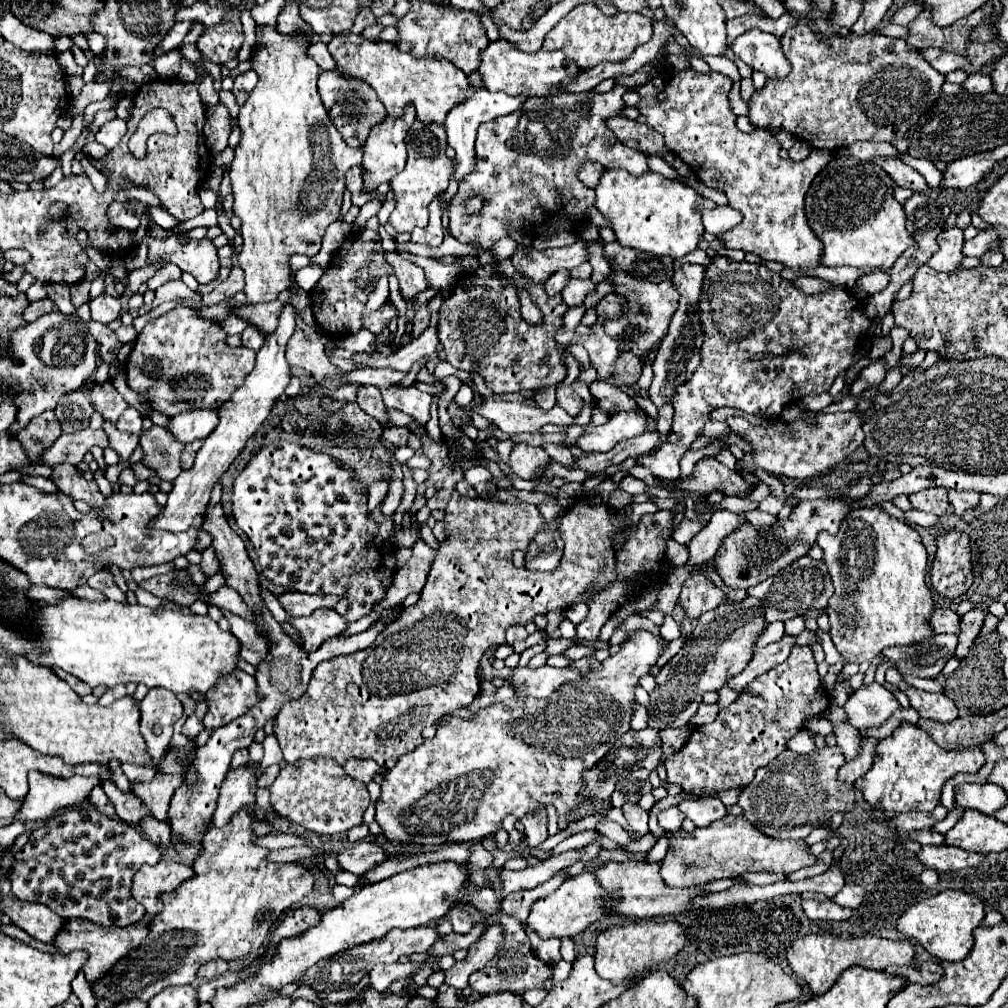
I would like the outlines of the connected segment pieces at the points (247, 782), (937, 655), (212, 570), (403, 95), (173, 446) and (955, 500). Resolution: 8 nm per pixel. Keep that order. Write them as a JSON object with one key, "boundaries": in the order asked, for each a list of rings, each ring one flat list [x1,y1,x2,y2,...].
{"boundaries":[[[240,765,236,769,230,769,222,787,220,787,220,797,218,797,218,807,214,811,214,825,224,827,230,817,244,805,254,815,260,815,260,809,256,807,256,783,258,783,258,769,260,767,250,767,250,765]],[[934,635,928,643,916,643,912,647,888,647,880,651,880,661,872,663,866,671,864,685,874,681,878,665,892,661,902,675,934,679,942,667,954,657,958,637,956,635]],[[212,545,202,552,201,568,206,577,212,577,219,570,219,561,216,559]],[[340,33,332,37,328,51,336,61,336,69,366,81,392,117,400,117,408,105,414,105,416,117,420,121,436,121,442,125,446,113,456,103,472,95,466,75,454,63,448,63,446,59,416,59,408,53,402,53,394,43,366,39,356,33]],[[154,425,148,431,142,431,140,447,144,449,142,463,154,469,160,479,174,481,180,475,180,455,184,443,180,443,166,427]],[[948,489,948,499,952,503,952,507,956,509,958,515,962,515,966,509,972,509,978,505,980,493,976,491,956,491,956,489]]]}

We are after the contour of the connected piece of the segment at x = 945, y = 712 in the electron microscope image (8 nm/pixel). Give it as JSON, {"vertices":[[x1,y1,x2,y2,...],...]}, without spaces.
{"vertices":[[888,669,886,671,886,681,892,683,892,685,898,685,898,689,908,695,912,709,918,711,920,717,942,721,942,723,954,721,958,717,956,705,944,693,928,693,928,691,916,689,912,685,908,685,904,681,904,677,896,669]]}

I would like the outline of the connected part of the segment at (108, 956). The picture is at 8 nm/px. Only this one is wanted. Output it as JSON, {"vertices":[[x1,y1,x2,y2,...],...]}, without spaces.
{"vertices":[[68,919,64,923,64,929,56,937,56,947,62,953,70,953,76,949,86,949,90,953,90,961,84,965,84,973,88,983,96,983,96,979,102,979,128,951,140,945,140,941,148,935,148,921,142,919,140,923,134,923,132,927,100,927,96,923,88,923,86,919]]}

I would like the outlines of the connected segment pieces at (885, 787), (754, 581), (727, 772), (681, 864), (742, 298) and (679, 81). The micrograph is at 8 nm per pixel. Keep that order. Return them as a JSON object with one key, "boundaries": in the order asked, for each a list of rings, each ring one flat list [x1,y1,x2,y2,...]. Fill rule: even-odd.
{"boundaries":[[[904,721,894,733,876,745,876,757,872,769,856,781,856,789,864,793,870,807,882,809,886,819,902,811,932,811,940,801,942,785,956,773,976,773,984,765,984,753,980,747,968,747,968,751,944,751,932,743,932,737,920,727]],[[802,501,798,507,792,509,792,515,786,521,778,521,770,529,746,523,722,541,716,553,716,571,728,587,748,589,752,585,758,585,766,577,788,567,798,557,806,555,810,545,816,543,820,531,828,531,834,535,846,509,848,507,844,505,844,501]],[[794,645,784,663,746,685,732,705,720,709,714,723,692,731,680,753,666,759,667,781,700,797,718,797,720,791,746,787,752,783,756,769,766,767,786,751,786,743,802,731,806,721,822,715,828,705,826,689,820,693,820,677,812,649,808,645]],[[726,815,716,823,710,823,708,827,696,827,692,833,686,833,682,829,670,833,668,847,670,849,662,861,660,873,670,887,712,883,726,877,736,877,746,871,794,873,802,867,818,863,818,857,810,855,810,845,804,839,774,839,752,827,748,819,732,815]],[[716,255,712,263,706,267,702,295,702,329,704,329,704,345,702,345,702,365,696,373,676,389,674,395,674,425,672,431,678,435,678,443,666,442,658,445,654,452,644,453,636,457,636,465,646,467,656,479,676,481,680,477,678,461,688,445,700,437,704,423,708,421,708,413,718,407,734,407,744,413,752,413,758,417,774,417,780,415,782,409,806,395,820,395,830,389,836,375,852,365,854,351,866,339,866,329,870,321,864,315,862,303,844,289,844,295,804,295,792,283,780,277,780,273,770,271,764,265,734,261,724,255],[788,349,802,351,806,357,790,355,790,357,768,357,760,363,748,363,748,357,754,353,772,353,782,355]],[[686,69,670,77,666,101,658,101,658,91,652,83,640,87,638,93,642,101,638,109,646,115,646,125,664,135,666,147,682,157,706,187,726,193,728,205,744,215,740,225,722,235,728,249,750,251,766,261,778,261,786,269,806,275,820,267,822,245,808,227,804,195,814,177,832,161,832,153,814,149,804,161,794,163,778,155,780,143,770,131,756,129,754,133,742,133,728,105,728,89,732,89,732,83,734,81,722,73]]]}

